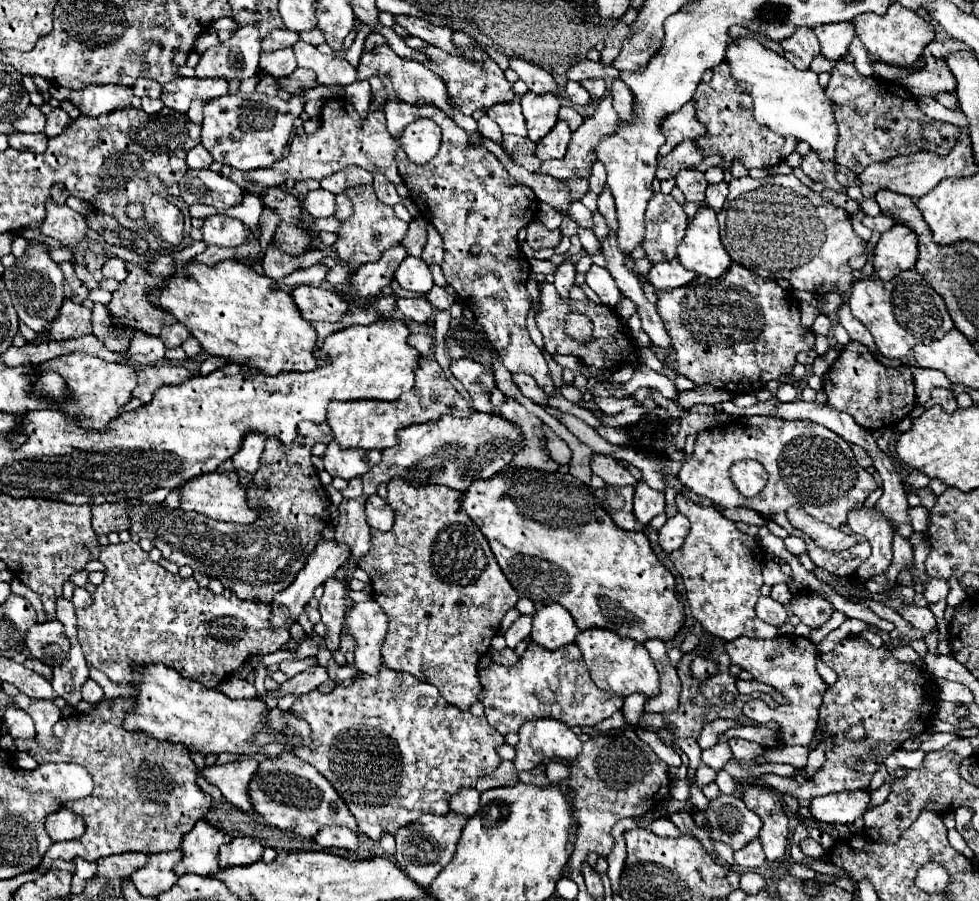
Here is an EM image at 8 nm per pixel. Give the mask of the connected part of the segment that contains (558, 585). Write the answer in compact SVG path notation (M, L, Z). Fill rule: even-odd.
M518 470L518 474L498 474L490 480L474 480L470 490L464 492L462 496L462 506L466 510L466 514L476 522L476 526L482 530L482 534L488 538L490 548L502 568L502 572L506 574L506 578L510 580L510 584L526 598L530 598L536 606L542 604L560 604L564 606L576 620L580 630L588 630L588 628L606 628L616 632L620 638L632 638L640 644L644 644L646 640L658 638L658 640L672 640L678 630L684 626L684 602L678 600L678 590L676 590L676 580L670 574L670 570L666 566L662 566L662 562L658 560L658 556L654 554L650 540L646 538L644 532L626 532L626 530L618 530L612 522L612 518L606 514L606 510L602 510L602 506L598 506L598 500L594 498L594 490L584 486L578 478L570 476L570 474L538 474L538 472L528 472L528 470Z

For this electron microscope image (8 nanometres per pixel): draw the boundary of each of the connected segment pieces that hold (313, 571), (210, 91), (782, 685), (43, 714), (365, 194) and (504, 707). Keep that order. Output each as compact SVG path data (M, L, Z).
M320 540L314 548L314 552L310 554L306 566L298 572L296 580L286 588L282 590L280 594L274 596L274 626L282 624L282 622L288 622L288 618L298 618L302 612L304 612L304 606L306 602L312 598L316 586L322 586L326 582L326 578L334 576L338 568L344 566L344 562L350 558L350 548L344 546L344 544L338 544L336 540Z
M176 78L162 86L162 102L164 106L186 114L192 100L212 100L224 96L228 92L228 84L224 78Z
M742 636L728 642L726 652L730 654L732 664L748 671L754 676L754 680L776 688L786 698L786 704L774 710L774 720L780 724L780 740L784 742L784 746L808 746L814 738L814 730L818 724L822 694L828 688L816 670L816 646L808 638L800 636L778 636L772 640Z
M18 694L12 702L20 710L30 714L36 730L34 740L38 742L38 746L42 746L48 752L56 752L60 748L60 742L56 740L52 726L60 720L60 710L50 700L34 700L34 698L28 698L26 694Z
M366 184L366 186L356 186L356 188L346 188L344 194L350 198L352 202L352 208L354 208L354 214L350 218L346 218L342 222L342 226L336 230L338 234L338 240L334 244L336 248L336 258L344 264L348 264L352 270L356 270L358 266L366 264L366 262L374 262L380 258L380 254L394 246L394 242L400 242L406 232L408 232L408 222L400 220L392 206L380 202L374 194L374 188L372 184Z
M528 642L528 650L514 666L504 668L492 664L482 672L480 680L486 692L482 704L486 708L484 714L488 724L504 736L508 732L518 732L524 722L536 718L554 718L568 726L594 726L620 710L624 702L622 696L606 694L594 686L576 644L558 650L544 650L536 642Z

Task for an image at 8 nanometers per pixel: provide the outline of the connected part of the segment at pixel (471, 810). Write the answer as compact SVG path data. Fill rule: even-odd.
M462 788L454 798L450 800L450 808L454 812L462 812L466 816L474 816L480 806L480 794L474 788Z

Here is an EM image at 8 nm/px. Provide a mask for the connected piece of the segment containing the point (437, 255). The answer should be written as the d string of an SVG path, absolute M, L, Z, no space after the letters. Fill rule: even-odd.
M428 226L428 242L424 246L424 252L422 252L422 260L426 264L440 264L442 262L442 256L444 256L444 250L442 250L442 238L438 232L432 230L432 226Z

